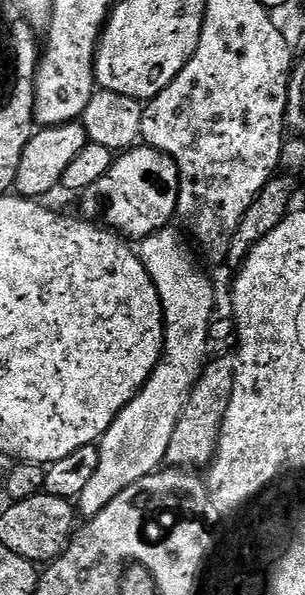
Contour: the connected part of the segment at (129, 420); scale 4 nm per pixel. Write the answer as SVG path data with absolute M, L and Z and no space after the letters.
M174 228L157 230L139 243L139 258L162 305L162 355L154 365L154 370L143 381L141 390L99 438L98 466L76 498L77 511L85 519L98 515L124 488L155 473L165 463L176 420L180 420L186 397L192 392L194 381L202 372L202 353L206 350L210 317L214 314L214 286L209 276L202 271L203 263L196 257L191 243L179 234Z

